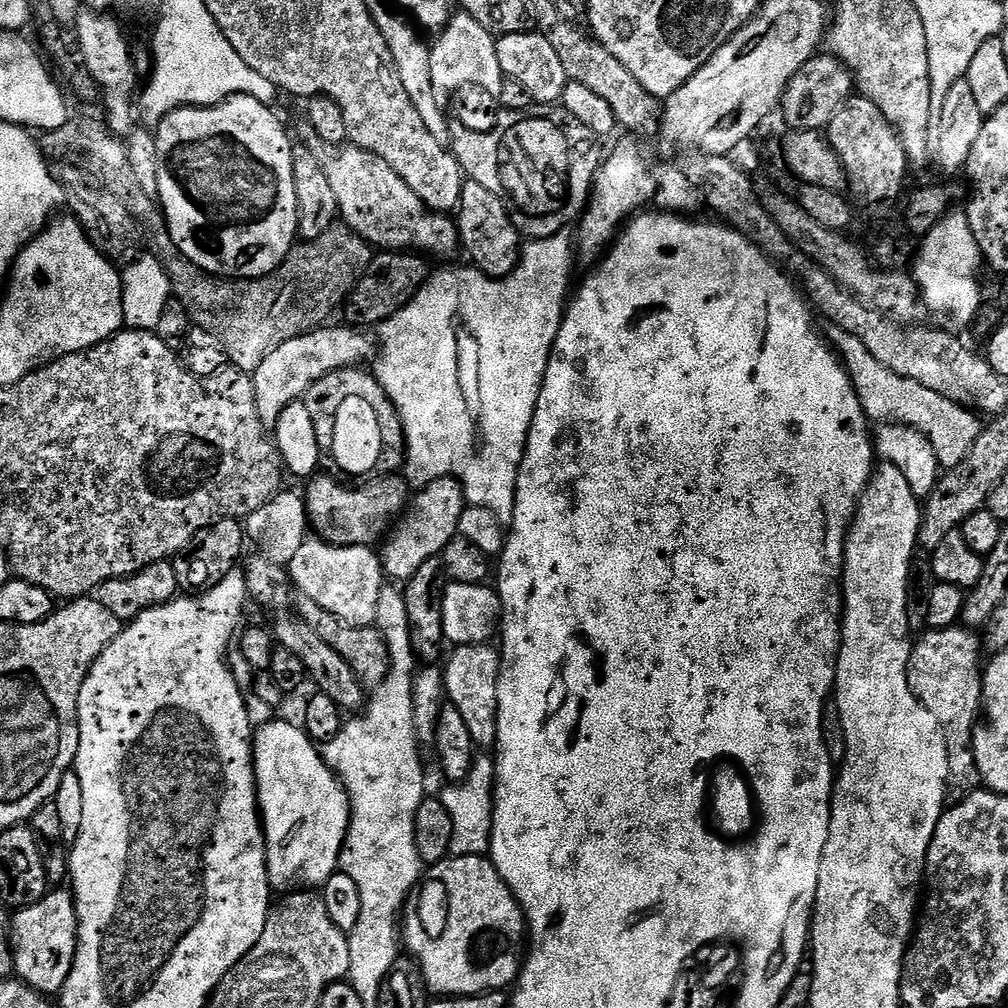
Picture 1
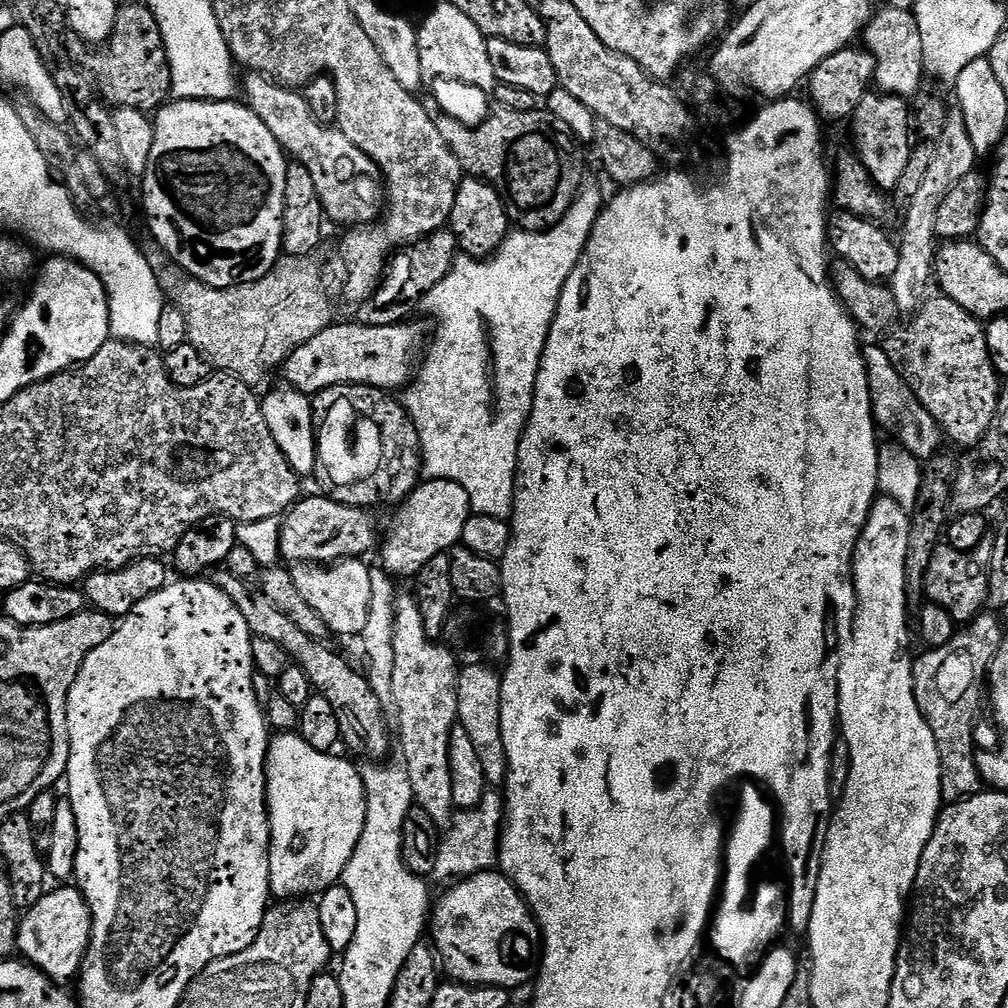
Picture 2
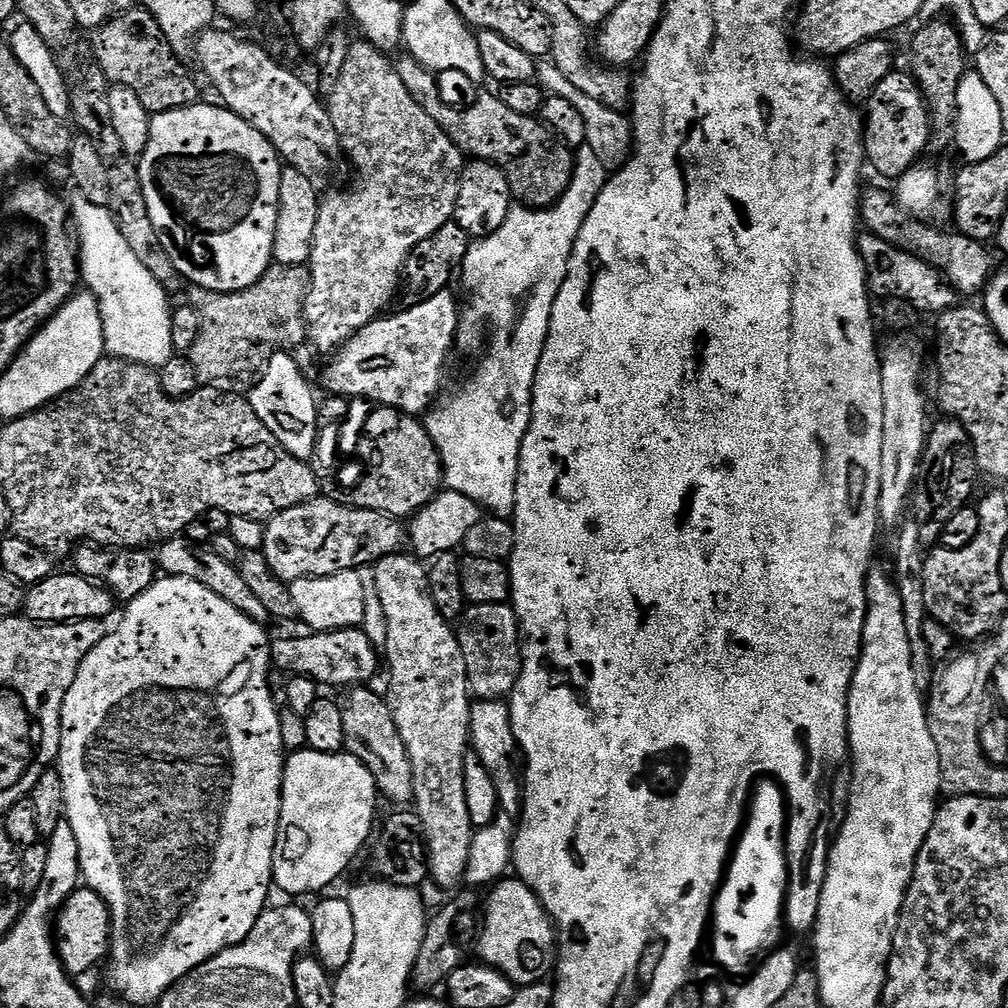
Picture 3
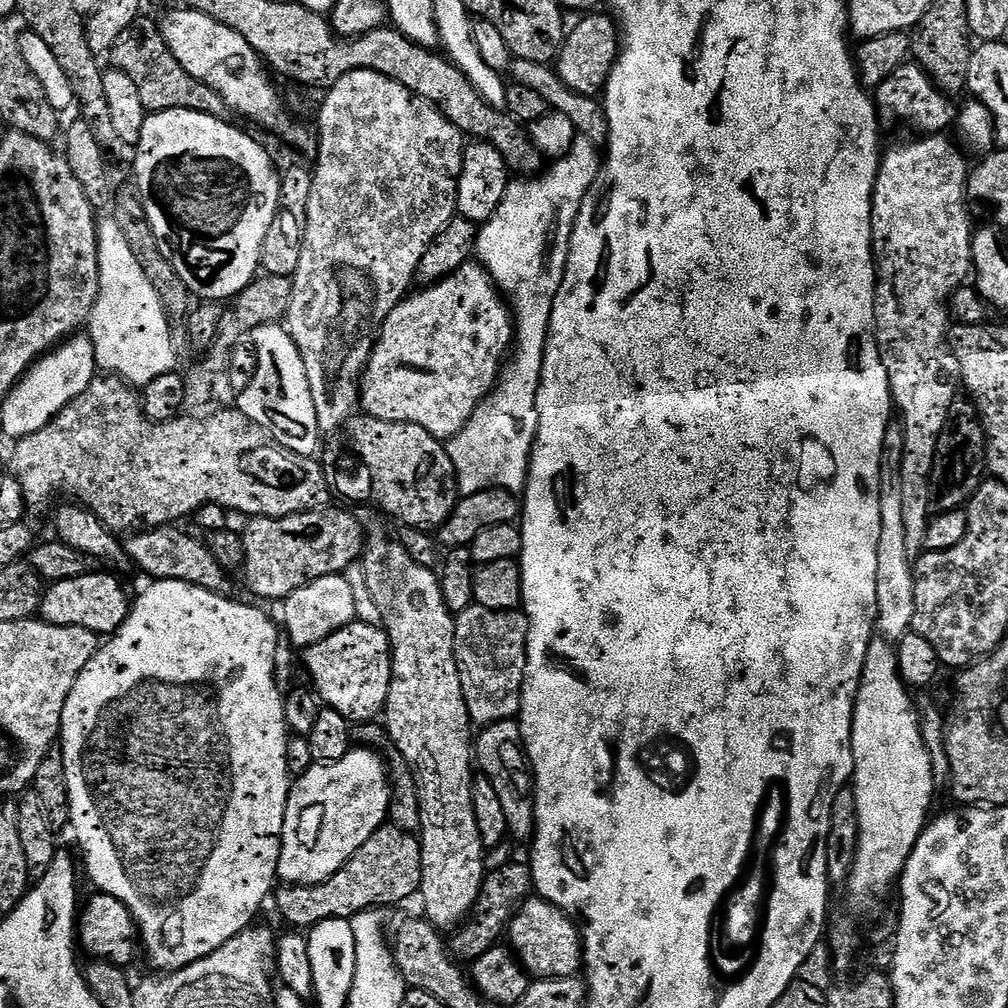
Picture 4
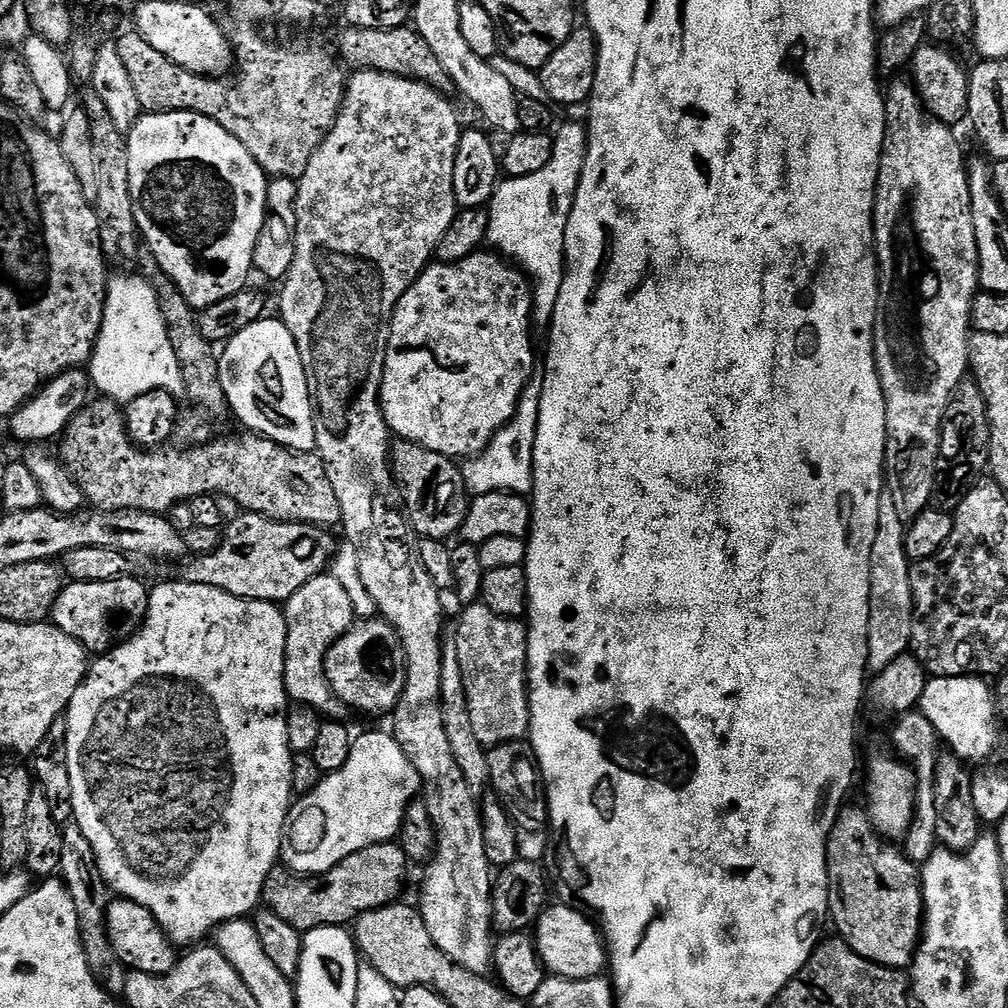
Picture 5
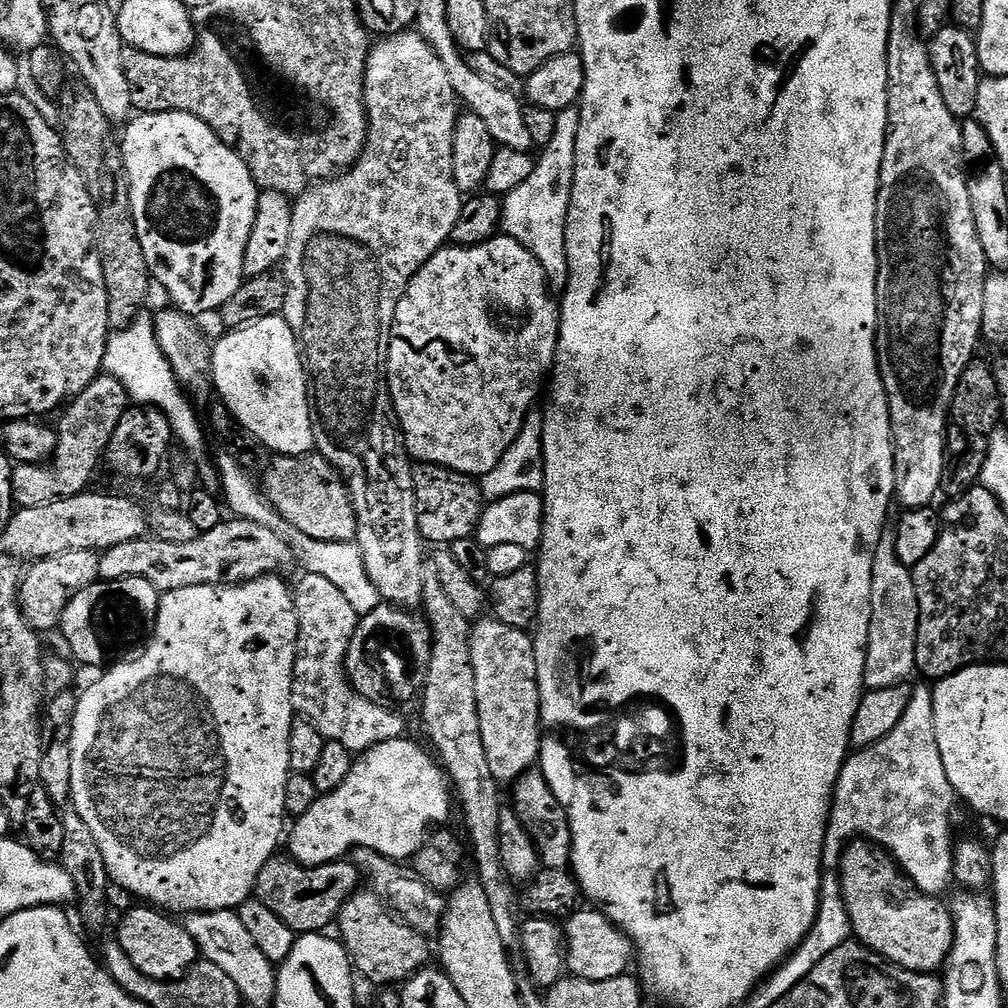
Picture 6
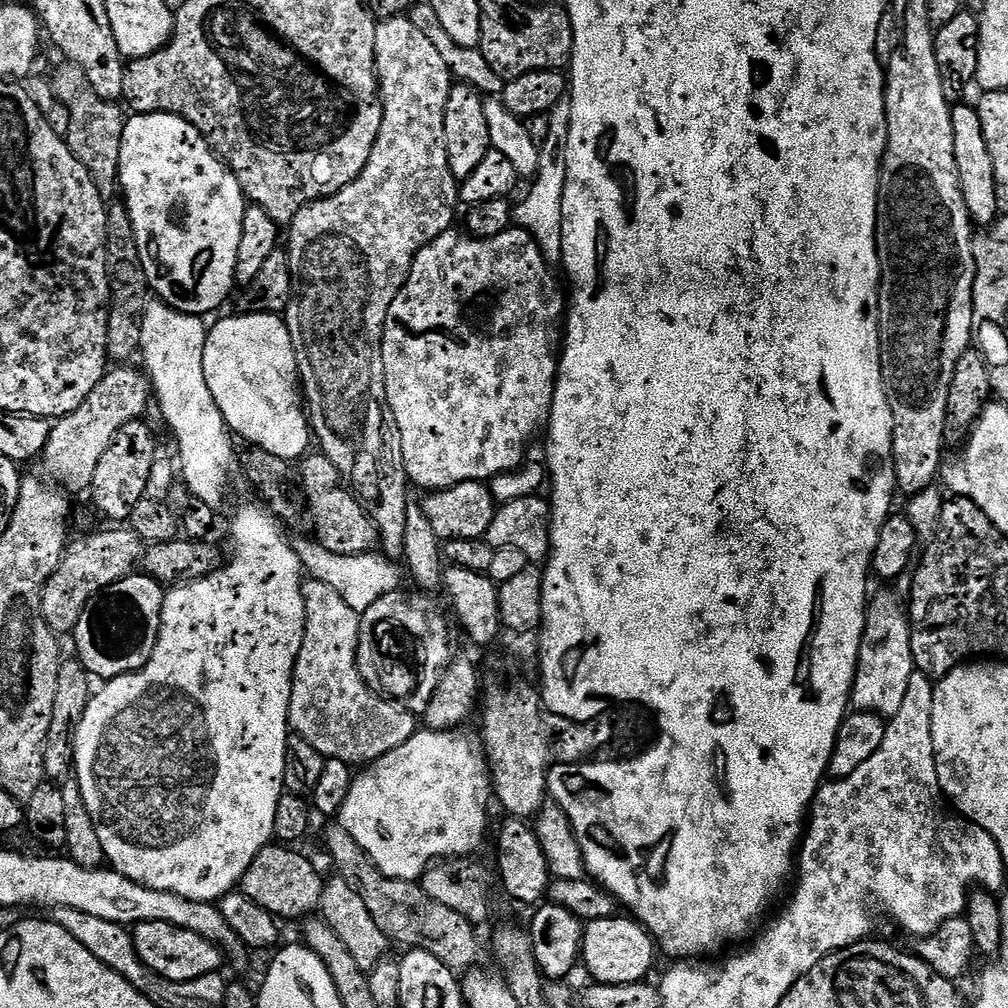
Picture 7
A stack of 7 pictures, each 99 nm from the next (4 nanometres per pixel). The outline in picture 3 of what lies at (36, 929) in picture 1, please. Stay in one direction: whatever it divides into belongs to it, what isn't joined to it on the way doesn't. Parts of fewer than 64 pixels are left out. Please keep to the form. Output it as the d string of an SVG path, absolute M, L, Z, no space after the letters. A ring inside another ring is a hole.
M81 886L54 916L56 953L69 976L79 978L105 963L112 946L112 919L106 902L92 888Z

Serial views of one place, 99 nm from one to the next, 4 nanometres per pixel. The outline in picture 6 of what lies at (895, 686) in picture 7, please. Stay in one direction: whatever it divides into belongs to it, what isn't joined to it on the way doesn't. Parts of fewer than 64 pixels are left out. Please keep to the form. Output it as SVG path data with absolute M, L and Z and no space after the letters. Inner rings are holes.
M885 534L881 536L880 541L878 542L878 546L876 547L876 553L874 554L874 566L872 567L872 581L870 582L870 610L872 613L870 614L870 634L868 635L868 649L866 650L866 666L864 667L864 687L868 690L886 690L890 686L894 686L895 684L905 683L909 678L908 675L913 675L916 672L916 643L918 642L918 622L920 621L920 615L918 614L918 590L914 586L914 578L912 577L912 569L907 568L906 566L902 566L902 562L898 562L898 554L896 553L896 538L895 535Z

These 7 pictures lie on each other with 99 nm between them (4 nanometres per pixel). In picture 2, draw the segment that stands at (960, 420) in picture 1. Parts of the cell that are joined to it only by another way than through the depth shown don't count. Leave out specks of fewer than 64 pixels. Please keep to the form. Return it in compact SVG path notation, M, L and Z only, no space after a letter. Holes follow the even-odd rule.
M872 342L872 345L863 349L866 370L868 371L868 385L872 399L872 414L881 429L896 428L899 443L921 462L927 462L941 451L940 443L945 443L944 429L940 423L926 410L916 397L913 385L902 375L901 369L892 365L892 360L880 349L881 345Z

